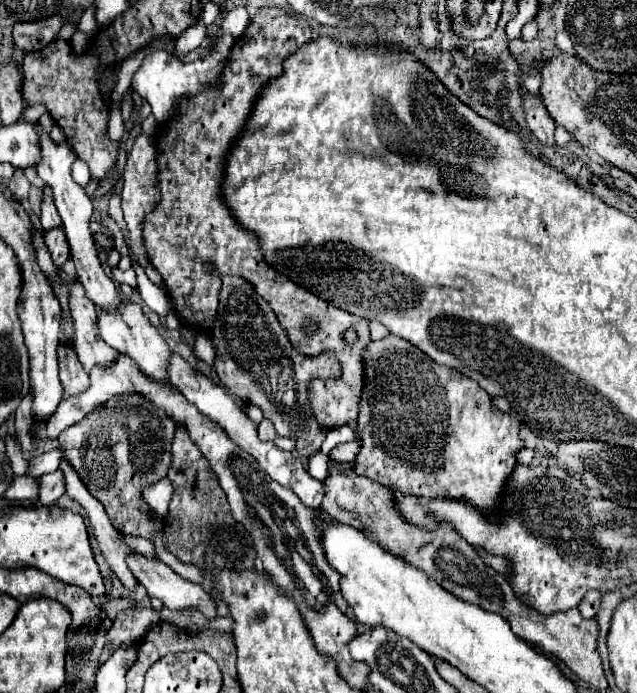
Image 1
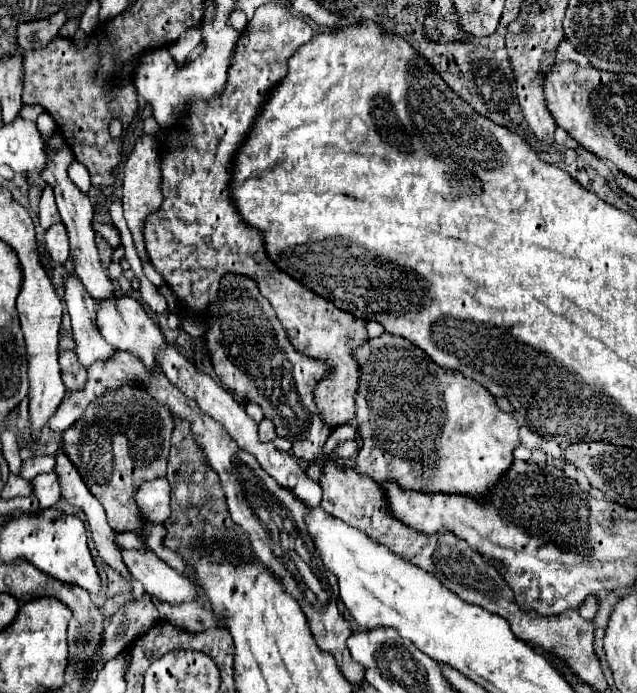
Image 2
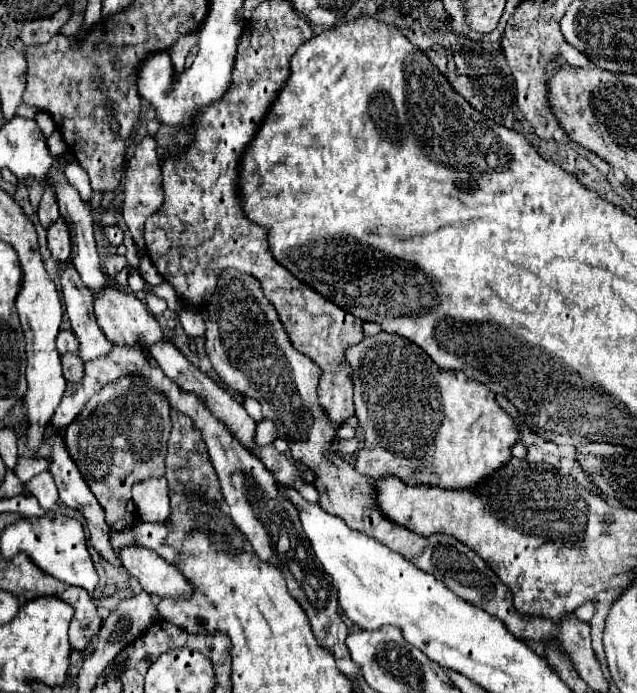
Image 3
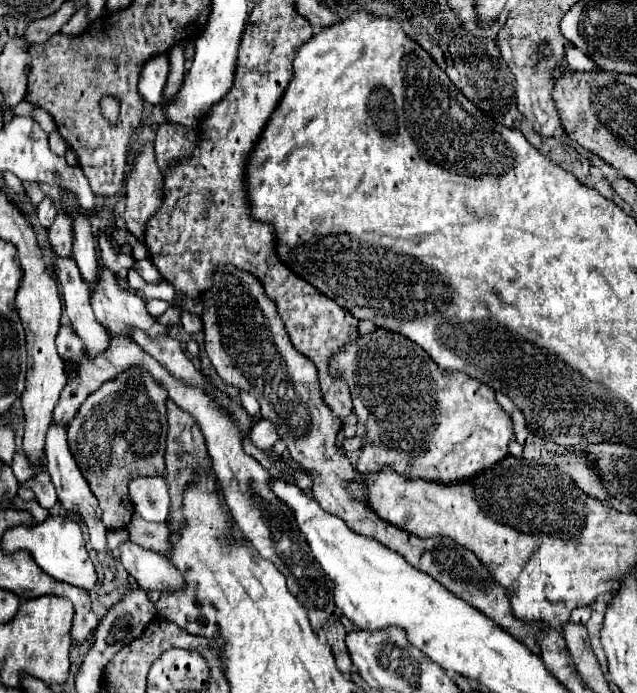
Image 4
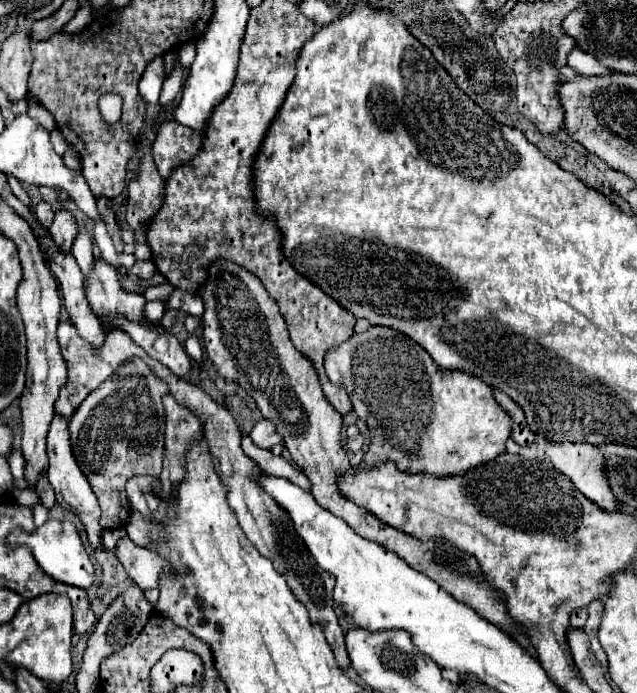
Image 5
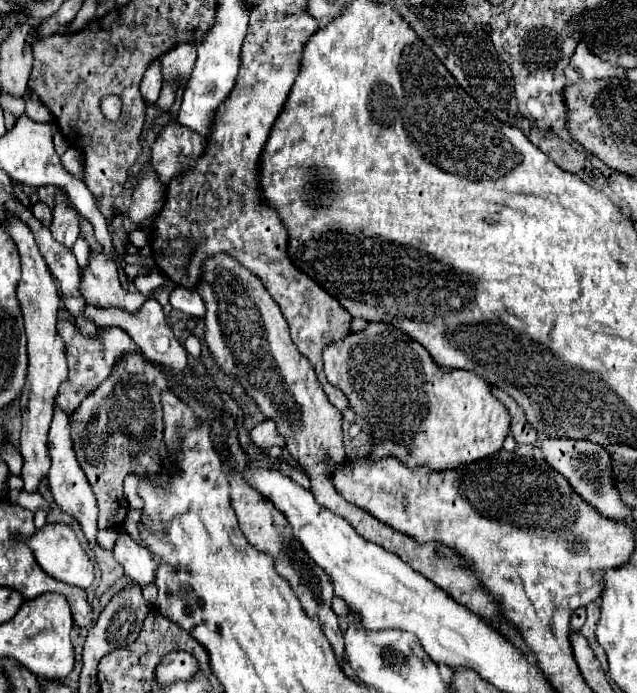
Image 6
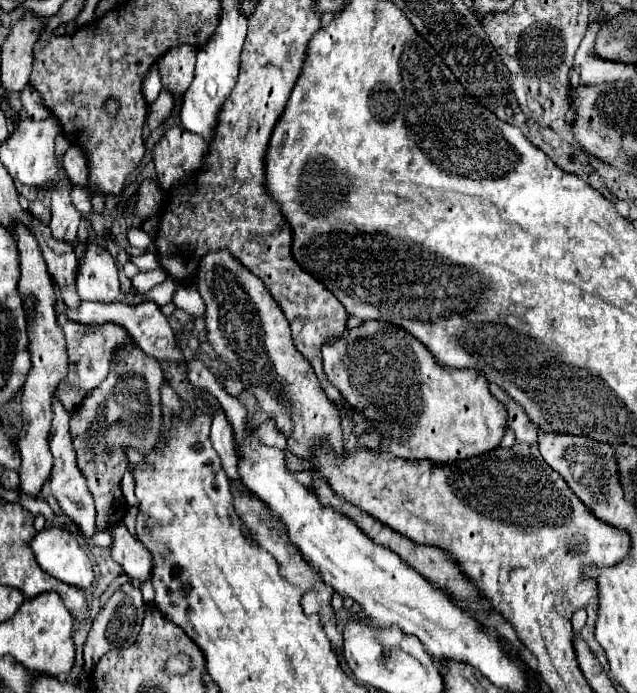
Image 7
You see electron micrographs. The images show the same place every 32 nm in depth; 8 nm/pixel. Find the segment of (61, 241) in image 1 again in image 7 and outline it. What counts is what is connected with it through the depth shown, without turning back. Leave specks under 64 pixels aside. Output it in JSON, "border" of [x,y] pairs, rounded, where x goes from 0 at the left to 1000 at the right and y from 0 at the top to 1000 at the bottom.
{"border":[[[88,266],[82,274],[78,303],[82,303],[82,317],[78,317],[82,341],[88,346],[113,352],[122,341],[122,326],[129,312],[119,306],[119,300],[113,300],[113,289],[107,286],[107,277],[100,277],[100,271],[88,271]]]}

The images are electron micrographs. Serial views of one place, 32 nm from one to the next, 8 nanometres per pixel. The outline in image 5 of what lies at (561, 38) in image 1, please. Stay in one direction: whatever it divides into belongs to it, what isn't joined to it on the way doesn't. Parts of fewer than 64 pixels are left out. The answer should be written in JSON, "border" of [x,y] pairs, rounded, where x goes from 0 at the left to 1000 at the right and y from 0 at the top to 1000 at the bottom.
{"border":[[[901,69],[892,79],[890,94],[907,107],[918,110],[942,110],[959,104],[958,100],[945,95],[932,81],[906,69]]]}

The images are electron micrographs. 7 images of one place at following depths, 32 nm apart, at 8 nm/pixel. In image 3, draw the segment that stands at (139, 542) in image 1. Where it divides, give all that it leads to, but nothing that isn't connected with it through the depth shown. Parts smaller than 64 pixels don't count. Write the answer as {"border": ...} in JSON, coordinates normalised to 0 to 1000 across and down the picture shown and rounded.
{"border":[[[203,762],[190,765],[188,768],[174,765],[173,784],[176,785],[179,794],[182,794],[182,798],[187,798],[192,789],[214,786],[209,771],[206,769],[207,766]]]}

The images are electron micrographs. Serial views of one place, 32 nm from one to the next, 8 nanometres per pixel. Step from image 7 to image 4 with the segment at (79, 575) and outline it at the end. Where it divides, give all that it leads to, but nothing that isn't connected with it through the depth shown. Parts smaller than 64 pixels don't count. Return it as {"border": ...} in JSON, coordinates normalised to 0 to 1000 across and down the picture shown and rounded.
{"border":[[[75,745],[69,753],[53,756],[53,759],[28,756],[28,759],[13,762],[3,773],[3,794],[9,799],[41,794],[72,828],[78,828],[82,834],[88,834],[94,840],[126,846],[132,851],[144,851],[154,840],[148,814],[144,814],[138,794],[135,794],[135,785],[132,785],[126,756],[116,750],[107,750],[100,745]]]}

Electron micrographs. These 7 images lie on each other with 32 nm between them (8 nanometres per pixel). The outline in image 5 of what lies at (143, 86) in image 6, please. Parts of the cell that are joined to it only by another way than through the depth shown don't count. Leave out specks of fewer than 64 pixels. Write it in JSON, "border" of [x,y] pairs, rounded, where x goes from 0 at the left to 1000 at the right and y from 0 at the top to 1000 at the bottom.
{"border":[[[246,81],[231,94],[218,117],[220,139],[226,139],[226,144],[235,150],[248,150],[248,139],[251,139],[257,115],[261,115],[261,104],[256,81]]]}

